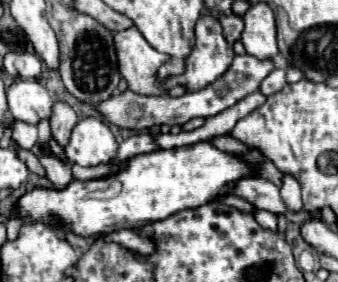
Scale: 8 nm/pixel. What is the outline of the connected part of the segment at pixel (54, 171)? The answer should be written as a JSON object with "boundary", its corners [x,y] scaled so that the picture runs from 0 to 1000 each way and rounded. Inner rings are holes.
{"boundary":[[[107,507],[95,528],[95,543],[107,543],[107,557],[118,564],[118,578],[130,585],[130,606],[136,606],[136,628],[154,642],[154,656],[166,670],[183,670],[195,663],[207,642],[213,642],[213,613],[207,613],[207,592],[195,592],[178,564],[154,557],[118,507]]]}

